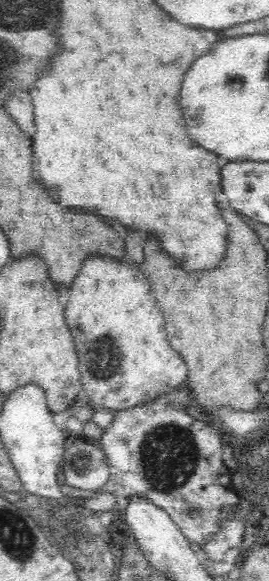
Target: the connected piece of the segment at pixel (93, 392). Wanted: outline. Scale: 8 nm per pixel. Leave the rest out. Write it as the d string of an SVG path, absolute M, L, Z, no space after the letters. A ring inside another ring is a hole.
M92 255L90 260L83 262L78 278L67 290L70 298L64 312L79 357L83 396L90 405L110 410L142 406L169 396L170 392L174 394L184 386L187 366L167 340L165 313L157 305L150 285L142 268L122 260Z

